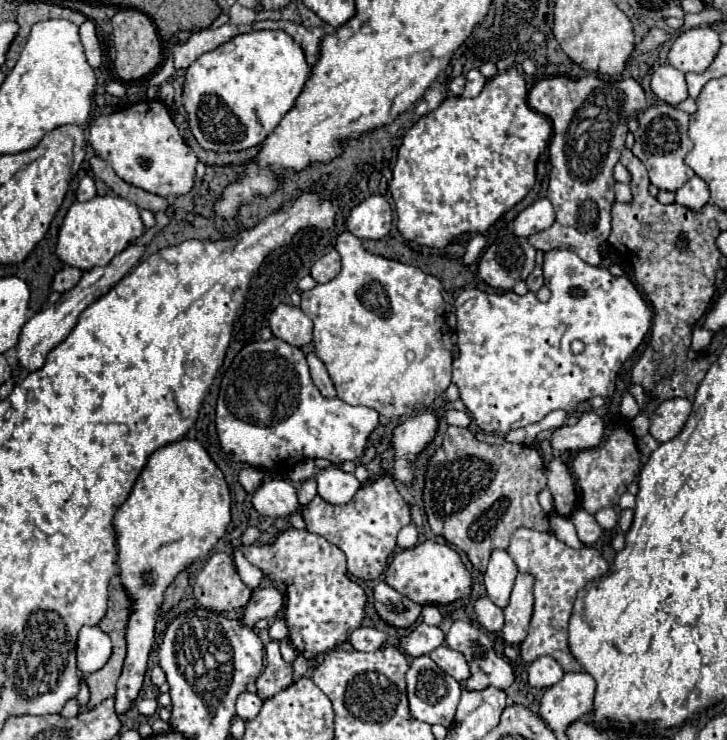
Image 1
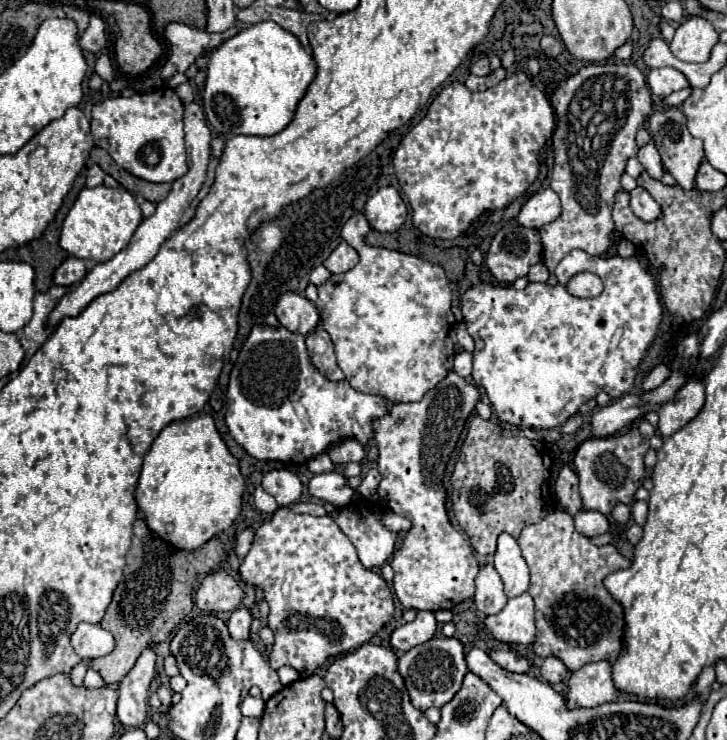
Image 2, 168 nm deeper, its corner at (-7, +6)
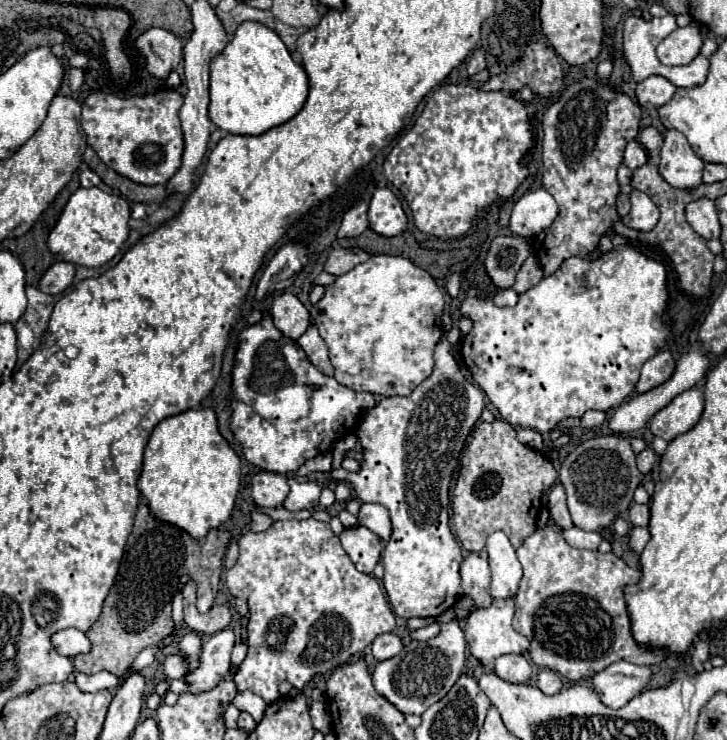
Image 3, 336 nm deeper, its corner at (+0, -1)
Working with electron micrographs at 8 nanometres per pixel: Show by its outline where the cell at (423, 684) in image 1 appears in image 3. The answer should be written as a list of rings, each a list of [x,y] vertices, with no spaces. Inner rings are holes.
[[[457,619],[443,623],[437,637],[429,641],[409,641],[395,657],[379,661],[373,669],[373,685],[379,695],[393,703],[403,715],[423,715],[433,703],[443,699],[465,667],[465,637]]]

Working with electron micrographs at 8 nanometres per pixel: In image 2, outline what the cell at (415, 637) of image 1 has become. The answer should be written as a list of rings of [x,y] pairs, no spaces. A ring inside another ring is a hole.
[[[418,612],[416,620],[396,628],[390,636],[390,644],[398,652],[408,652],[410,648],[432,640],[438,632],[438,624],[434,620],[434,612]]]

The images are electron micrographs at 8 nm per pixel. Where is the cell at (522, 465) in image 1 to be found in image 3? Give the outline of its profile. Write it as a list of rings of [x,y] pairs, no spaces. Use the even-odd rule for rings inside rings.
[[[497,419],[493,423],[485,423],[485,421],[477,423],[461,455],[461,469],[459,469],[455,489],[453,489],[453,527],[461,545],[467,551],[481,551],[485,547],[485,539],[491,533],[503,531],[515,549],[521,547],[521,543],[537,529],[537,513],[541,509],[541,495],[549,491],[555,481],[557,481],[555,467],[547,459],[543,459],[540,452],[519,443],[515,429],[507,421]]]

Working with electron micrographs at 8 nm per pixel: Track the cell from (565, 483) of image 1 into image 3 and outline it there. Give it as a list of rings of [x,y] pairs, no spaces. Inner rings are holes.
[[[555,483],[549,491],[549,511],[551,511],[551,517],[559,529],[573,527],[573,521],[571,521],[571,515],[569,515],[565,501],[567,501],[567,497],[565,497],[563,485]]]

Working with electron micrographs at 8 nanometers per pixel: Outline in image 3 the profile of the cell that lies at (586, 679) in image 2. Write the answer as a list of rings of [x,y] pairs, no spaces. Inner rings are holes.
[[[617,661],[593,677],[593,687],[607,707],[619,709],[627,705],[635,695],[639,695],[645,687],[649,687],[651,679],[651,667]]]

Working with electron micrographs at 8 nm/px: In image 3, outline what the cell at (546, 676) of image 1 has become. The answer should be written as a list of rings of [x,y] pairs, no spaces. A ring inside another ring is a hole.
[[[543,669],[541,673],[539,673],[539,677],[537,677],[537,687],[545,693],[545,695],[555,695],[555,693],[559,693],[559,689],[561,689],[561,679],[559,679],[559,675],[555,673],[555,671],[551,671],[551,669]]]

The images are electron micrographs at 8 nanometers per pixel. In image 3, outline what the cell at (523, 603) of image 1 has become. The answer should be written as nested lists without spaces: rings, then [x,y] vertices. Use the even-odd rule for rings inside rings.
[[[495,599],[489,607],[475,609],[465,621],[463,631],[465,631],[465,639],[467,639],[467,645],[469,645],[469,651],[471,651],[471,655],[475,659],[481,661],[485,671],[495,671],[495,659],[497,657],[501,657],[505,653],[525,653],[529,649],[527,637],[517,633],[511,627],[513,611],[515,611],[513,599]]]

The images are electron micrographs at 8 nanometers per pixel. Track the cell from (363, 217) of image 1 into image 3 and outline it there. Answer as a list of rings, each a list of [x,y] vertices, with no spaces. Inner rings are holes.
[[[377,189],[369,203],[369,225],[383,237],[395,237],[407,229],[407,215],[391,189]]]

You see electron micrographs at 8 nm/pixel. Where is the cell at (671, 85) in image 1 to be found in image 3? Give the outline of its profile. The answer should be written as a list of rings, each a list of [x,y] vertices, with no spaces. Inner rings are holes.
[[[653,75],[653,77],[647,77],[645,81],[637,83],[635,97],[643,109],[649,109],[649,107],[657,109],[657,107],[669,103],[669,99],[673,97],[675,91],[677,91],[677,87],[673,83],[669,83],[665,77]]]

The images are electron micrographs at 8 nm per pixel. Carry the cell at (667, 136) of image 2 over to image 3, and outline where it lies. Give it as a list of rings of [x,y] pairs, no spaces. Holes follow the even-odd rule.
[[[675,129],[665,131],[665,141],[661,147],[659,173],[663,179],[679,189],[689,189],[701,185],[705,163],[689,147],[685,135]]]

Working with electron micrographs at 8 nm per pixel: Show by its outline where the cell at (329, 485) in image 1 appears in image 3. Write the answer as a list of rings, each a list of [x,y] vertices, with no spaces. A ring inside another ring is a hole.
[[[313,481],[309,483],[291,483],[291,491],[283,501],[287,511],[301,511],[301,509],[315,509],[319,505],[321,487]]]

